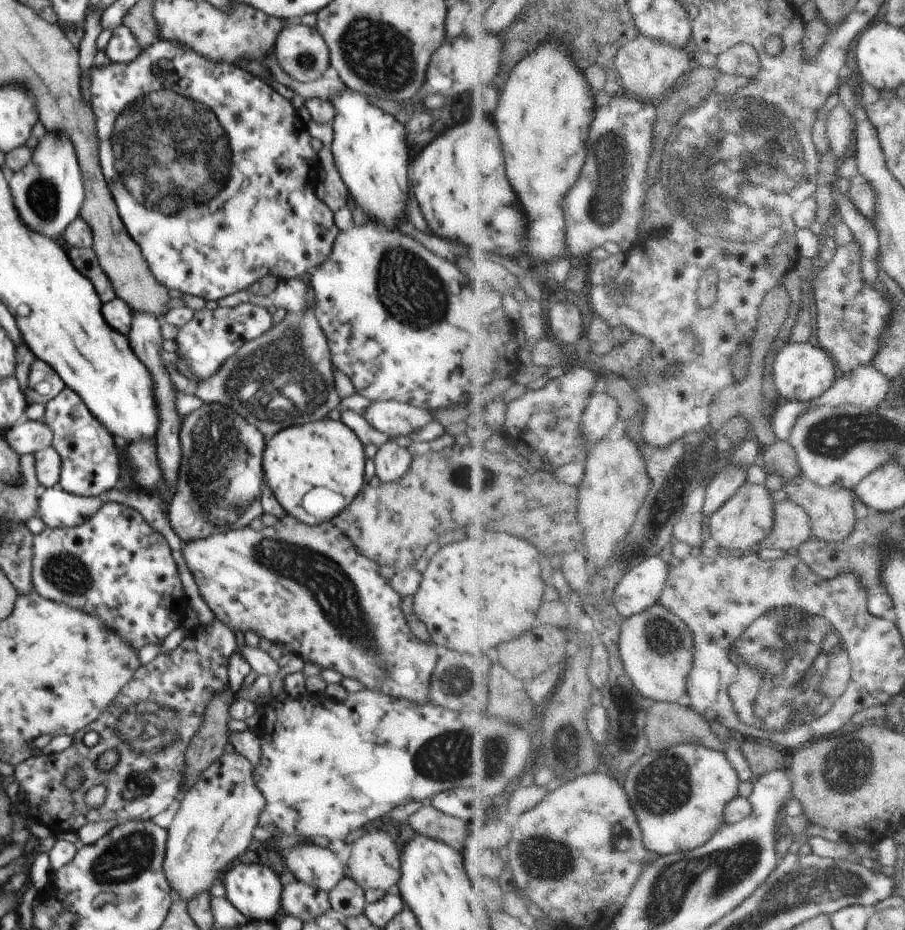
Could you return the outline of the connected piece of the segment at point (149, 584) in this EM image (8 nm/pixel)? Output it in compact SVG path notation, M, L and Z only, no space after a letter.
M112 502L102 505L94 516L86 519L77 527L46 527L40 534L34 535L31 573L33 588L42 598L50 599L57 603L64 603L87 615L95 616L100 622L105 623L110 630L113 630L119 635L121 634L127 643L138 652L146 644L157 644L160 646L162 641L174 629L182 627L186 609L190 607L190 602L186 598L181 576L178 573L176 562L172 557L172 551L170 551L168 541L157 530L154 530L137 510L120 503Z

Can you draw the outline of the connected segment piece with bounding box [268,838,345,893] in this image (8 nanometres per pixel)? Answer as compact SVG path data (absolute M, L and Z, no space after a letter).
M273 838L271 846L279 850L283 866L292 872L296 881L314 885L329 893L344 877L344 862L328 847L316 844L298 843L289 849L280 850Z

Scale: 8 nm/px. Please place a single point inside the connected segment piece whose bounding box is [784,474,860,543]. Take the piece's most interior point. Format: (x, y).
(832, 509)

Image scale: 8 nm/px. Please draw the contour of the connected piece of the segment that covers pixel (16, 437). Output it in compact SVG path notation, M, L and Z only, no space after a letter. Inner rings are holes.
M25 420L4 433L7 443L20 455L48 448L53 441L53 430L44 421Z

